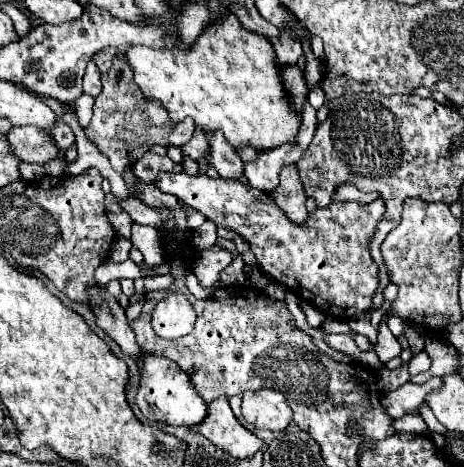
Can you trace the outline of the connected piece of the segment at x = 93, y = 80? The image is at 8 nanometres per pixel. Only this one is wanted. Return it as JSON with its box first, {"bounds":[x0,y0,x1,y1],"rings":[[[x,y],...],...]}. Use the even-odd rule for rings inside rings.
{"bounds":[83,61,101,97],"rings":[[[95,61],[87,63],[87,73],[83,77],[83,91],[91,97],[97,97],[101,91],[101,73],[99,73]]]}

